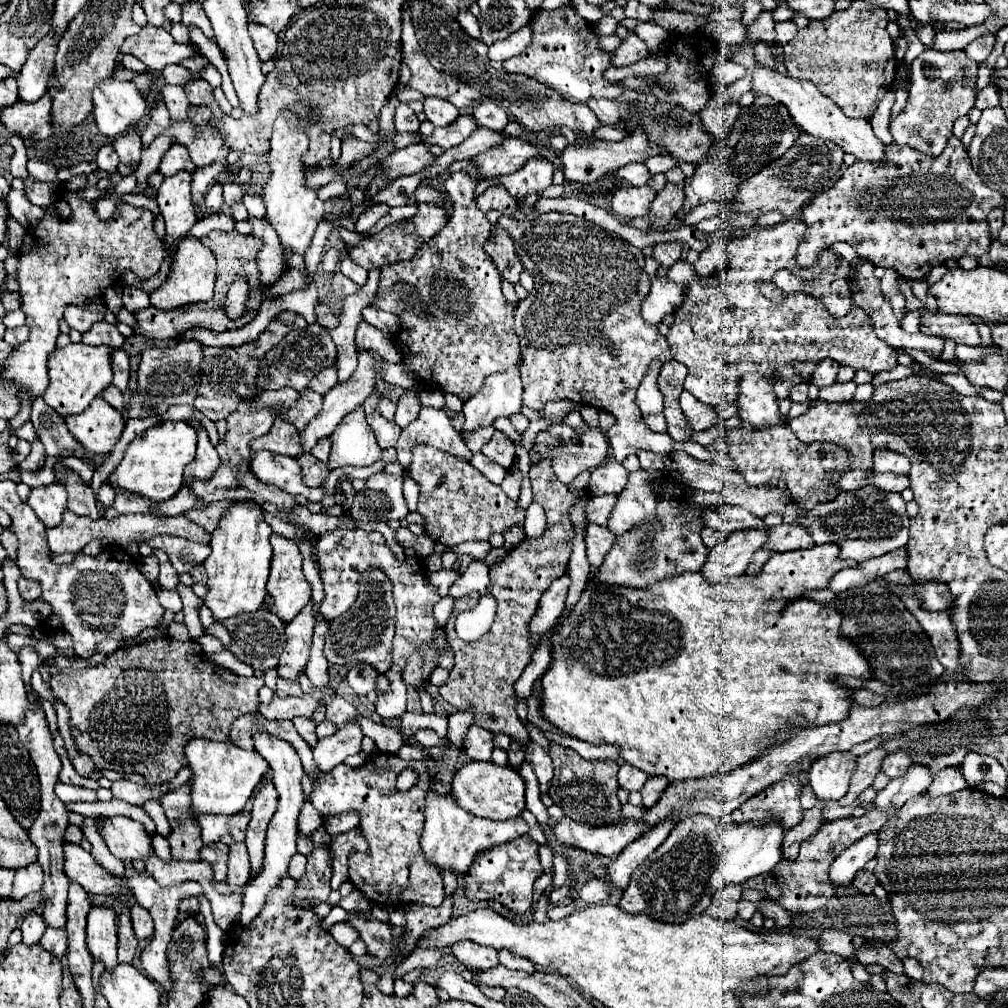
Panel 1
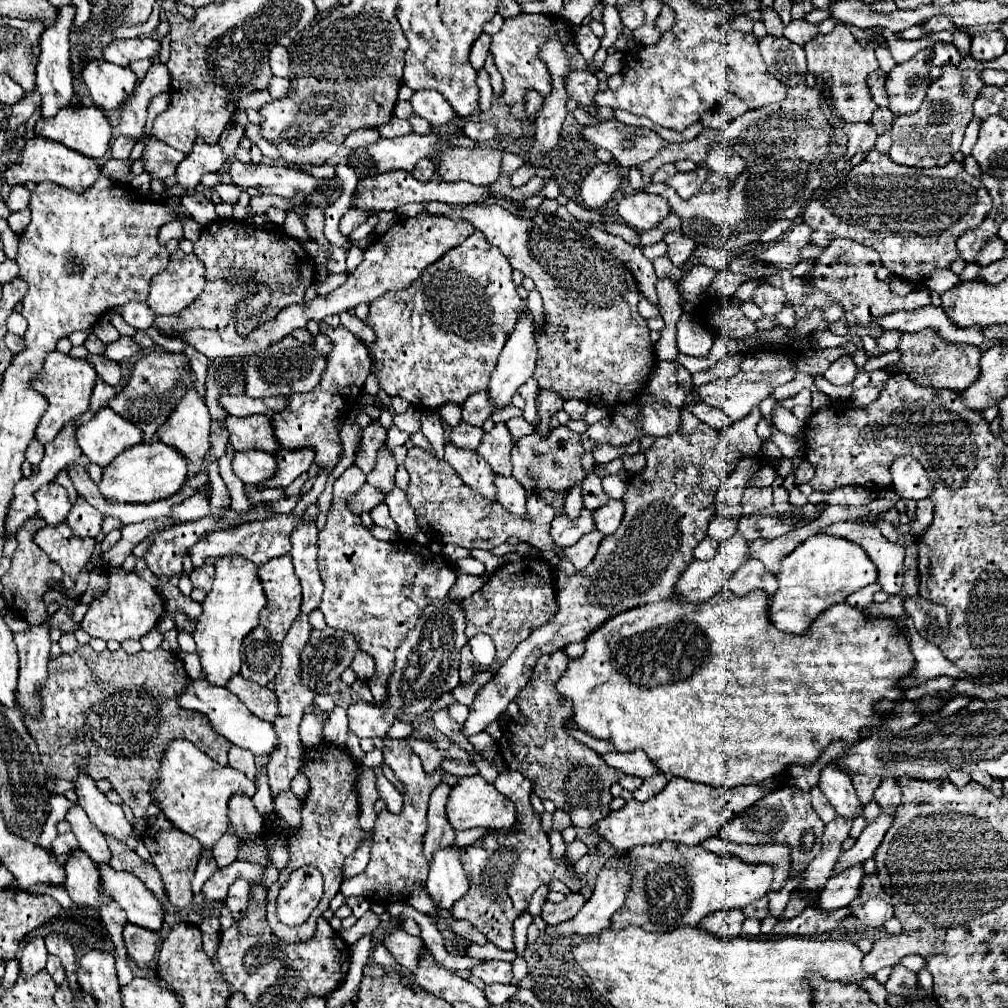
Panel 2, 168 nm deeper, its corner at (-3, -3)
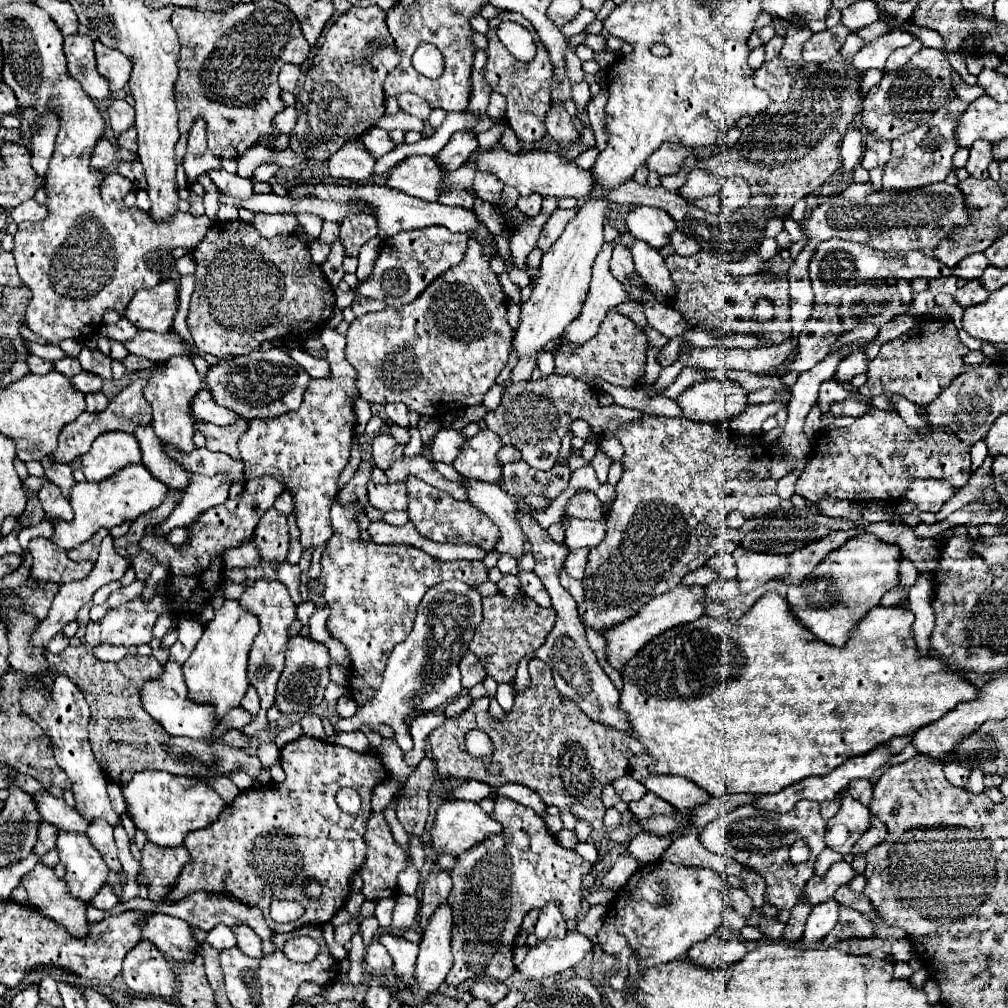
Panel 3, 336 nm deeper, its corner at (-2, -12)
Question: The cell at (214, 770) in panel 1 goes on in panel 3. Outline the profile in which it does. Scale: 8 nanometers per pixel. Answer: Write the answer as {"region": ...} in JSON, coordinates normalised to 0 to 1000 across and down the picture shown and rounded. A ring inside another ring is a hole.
{"region":[[[162,764],[134,766],[134,770],[122,782],[122,790],[128,798],[134,819],[144,823],[146,833],[158,839],[180,839],[188,825],[205,821],[205,817],[211,817],[217,812],[217,806],[223,802],[221,792],[203,774],[176,770]]]}

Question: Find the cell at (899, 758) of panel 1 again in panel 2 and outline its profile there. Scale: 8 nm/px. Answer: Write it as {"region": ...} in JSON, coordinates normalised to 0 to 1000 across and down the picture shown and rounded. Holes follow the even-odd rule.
{"region":[[[879,771],[875,775],[875,779],[867,785],[867,795],[873,799],[875,805],[883,807],[887,805],[885,801],[891,801],[893,799],[893,783],[891,783],[891,777],[885,773],[885,771]]]}

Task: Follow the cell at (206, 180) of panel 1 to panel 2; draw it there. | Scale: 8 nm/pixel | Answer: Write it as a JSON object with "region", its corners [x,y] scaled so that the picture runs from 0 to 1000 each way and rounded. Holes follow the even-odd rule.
{"region":[[[230,124],[230,126],[224,128],[222,136],[218,136],[218,144],[222,146],[222,152],[224,152],[226,158],[232,156],[232,150],[234,150],[234,146],[238,144],[240,132],[242,132],[242,128],[240,128],[238,124]]]}

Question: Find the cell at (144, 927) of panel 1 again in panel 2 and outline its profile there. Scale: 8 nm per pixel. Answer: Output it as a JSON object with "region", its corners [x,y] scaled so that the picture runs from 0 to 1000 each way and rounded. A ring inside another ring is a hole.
{"region":[[[127,916],[123,920],[125,945],[141,961],[149,961],[153,947],[157,943],[157,934],[159,934],[159,930],[153,924],[147,924],[143,920],[135,920],[131,916]]]}

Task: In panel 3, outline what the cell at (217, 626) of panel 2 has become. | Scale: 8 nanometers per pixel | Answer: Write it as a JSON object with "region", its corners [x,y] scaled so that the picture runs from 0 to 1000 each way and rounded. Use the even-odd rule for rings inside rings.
{"region":[[[223,595],[217,605],[213,605],[213,613],[203,619],[203,627],[195,637],[193,645],[180,661],[182,673],[188,685],[188,692],[199,698],[211,698],[213,708],[219,714],[225,704],[237,700],[239,692],[245,685],[245,655],[249,647],[251,633],[257,627],[257,613],[245,607],[237,595]]]}

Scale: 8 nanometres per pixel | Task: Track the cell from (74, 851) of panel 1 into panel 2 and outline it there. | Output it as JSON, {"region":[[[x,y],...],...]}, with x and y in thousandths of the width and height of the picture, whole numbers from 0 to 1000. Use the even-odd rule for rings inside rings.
{"region":[[[97,858],[97,862],[99,862],[103,882],[125,904],[127,916],[157,926],[161,922],[165,902],[153,890],[153,886],[147,884],[143,876],[139,876],[139,872],[135,872],[129,866],[113,864],[107,858]]]}

